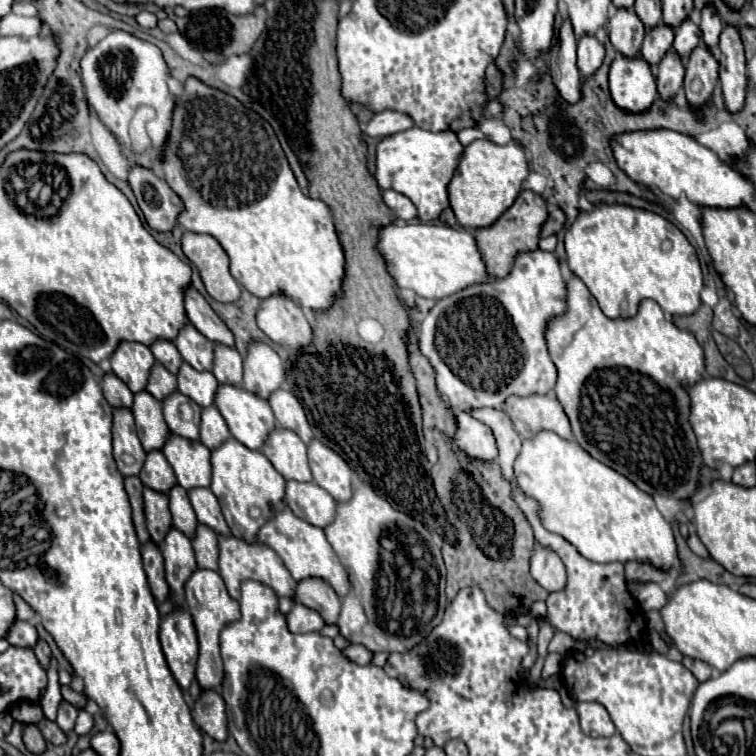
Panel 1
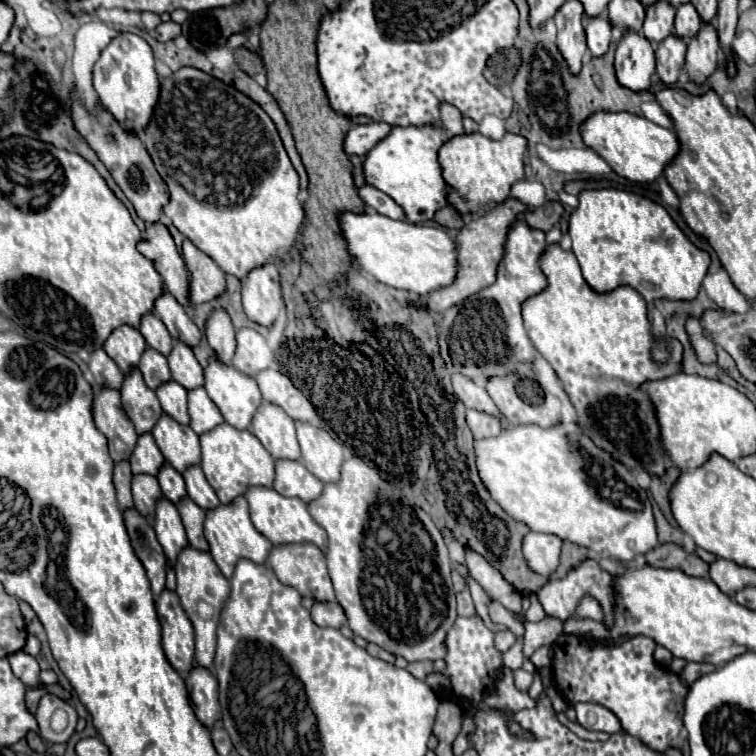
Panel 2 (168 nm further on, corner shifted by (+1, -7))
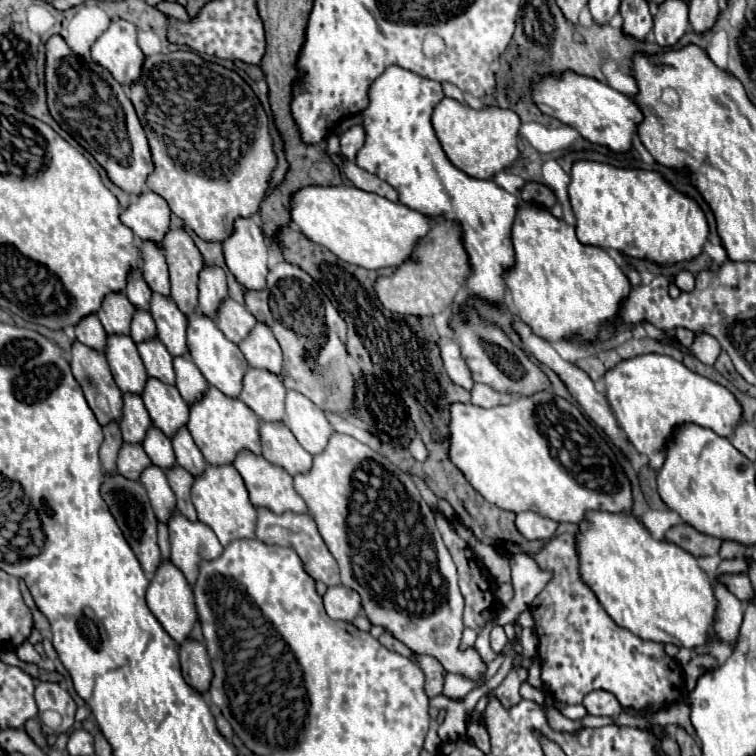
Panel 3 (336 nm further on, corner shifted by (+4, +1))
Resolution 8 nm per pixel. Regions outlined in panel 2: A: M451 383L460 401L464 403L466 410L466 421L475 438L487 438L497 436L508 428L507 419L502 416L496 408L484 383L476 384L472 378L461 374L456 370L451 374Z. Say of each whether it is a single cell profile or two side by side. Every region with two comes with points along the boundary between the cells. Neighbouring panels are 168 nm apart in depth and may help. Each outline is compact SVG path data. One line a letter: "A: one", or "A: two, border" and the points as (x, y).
A: two, border (467, 409), (472, 407), (493, 413), (502, 421), (503, 427)

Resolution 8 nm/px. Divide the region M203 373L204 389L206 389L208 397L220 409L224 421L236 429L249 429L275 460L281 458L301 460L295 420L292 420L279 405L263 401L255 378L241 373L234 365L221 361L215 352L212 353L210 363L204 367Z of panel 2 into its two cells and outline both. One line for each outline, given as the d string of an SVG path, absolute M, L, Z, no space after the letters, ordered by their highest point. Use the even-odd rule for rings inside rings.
M213 352L210 357L210 363L203 369L204 389L208 397L214 401L216 407L220 409L222 418L236 429L249 429L252 416L256 409L261 405L263 397L261 396L258 384L255 378L245 373L241 373L234 365L223 362L216 353Z
M262 401L252 416L249 430L275 460L301 460L295 420L292 420L279 405Z

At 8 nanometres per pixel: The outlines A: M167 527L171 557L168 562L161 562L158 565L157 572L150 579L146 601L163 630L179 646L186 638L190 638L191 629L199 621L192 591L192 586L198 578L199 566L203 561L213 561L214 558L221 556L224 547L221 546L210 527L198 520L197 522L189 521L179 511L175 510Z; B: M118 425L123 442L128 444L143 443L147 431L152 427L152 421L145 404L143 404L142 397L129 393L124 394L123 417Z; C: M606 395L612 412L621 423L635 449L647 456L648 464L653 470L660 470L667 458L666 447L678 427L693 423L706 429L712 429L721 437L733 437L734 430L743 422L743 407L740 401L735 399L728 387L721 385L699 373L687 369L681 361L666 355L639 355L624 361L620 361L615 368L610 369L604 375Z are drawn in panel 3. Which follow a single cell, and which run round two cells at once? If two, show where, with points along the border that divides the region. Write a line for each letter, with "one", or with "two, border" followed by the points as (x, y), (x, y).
A: two, border (169, 561), (180, 570), (191, 586)
B: one
C: one

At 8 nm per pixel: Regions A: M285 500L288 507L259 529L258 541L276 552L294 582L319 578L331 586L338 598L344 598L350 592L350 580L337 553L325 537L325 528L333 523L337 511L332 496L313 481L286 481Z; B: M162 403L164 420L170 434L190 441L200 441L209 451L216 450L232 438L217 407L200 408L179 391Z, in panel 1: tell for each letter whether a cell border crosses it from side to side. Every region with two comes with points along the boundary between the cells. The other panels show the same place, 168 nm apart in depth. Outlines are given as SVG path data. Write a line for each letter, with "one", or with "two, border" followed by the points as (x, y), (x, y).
A: two, border (288, 506), (298, 517), (311, 525), (320, 527), (324, 531)
B: two, border (202, 408), (200, 411), (200, 424), (198, 426), (200, 440)

